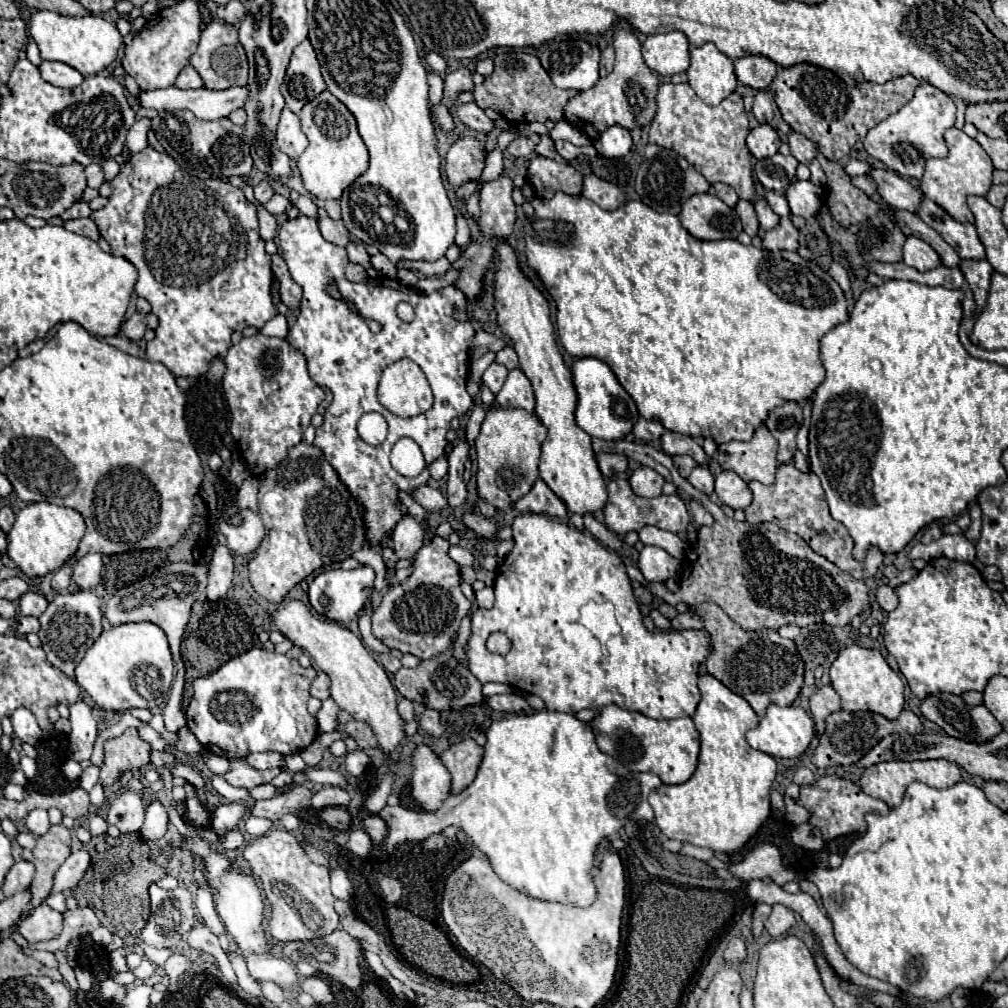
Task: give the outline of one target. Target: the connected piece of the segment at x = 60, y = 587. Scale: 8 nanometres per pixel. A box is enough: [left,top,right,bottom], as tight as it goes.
[51,560,73,592]

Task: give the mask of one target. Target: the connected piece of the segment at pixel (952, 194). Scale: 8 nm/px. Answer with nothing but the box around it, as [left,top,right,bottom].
[919,128,993,222]

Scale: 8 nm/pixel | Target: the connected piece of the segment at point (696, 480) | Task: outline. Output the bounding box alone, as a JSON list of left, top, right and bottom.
[687,466,713,494]

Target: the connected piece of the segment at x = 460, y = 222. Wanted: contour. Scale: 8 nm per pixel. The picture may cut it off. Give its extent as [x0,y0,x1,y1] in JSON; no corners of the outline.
[455,214,471,246]

